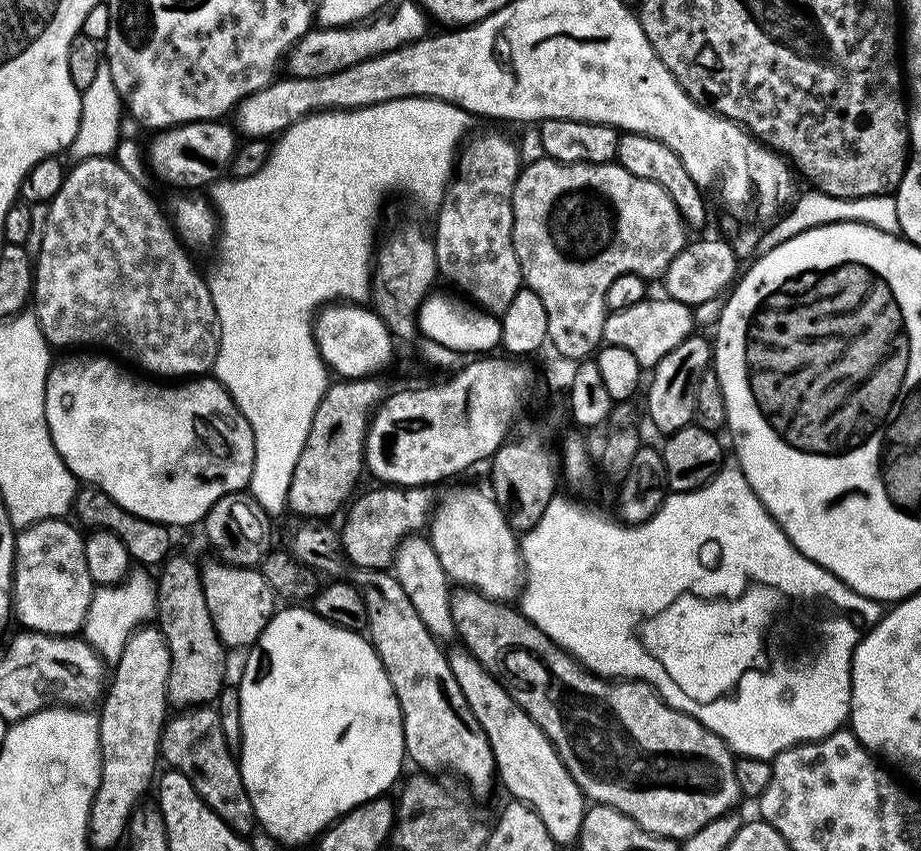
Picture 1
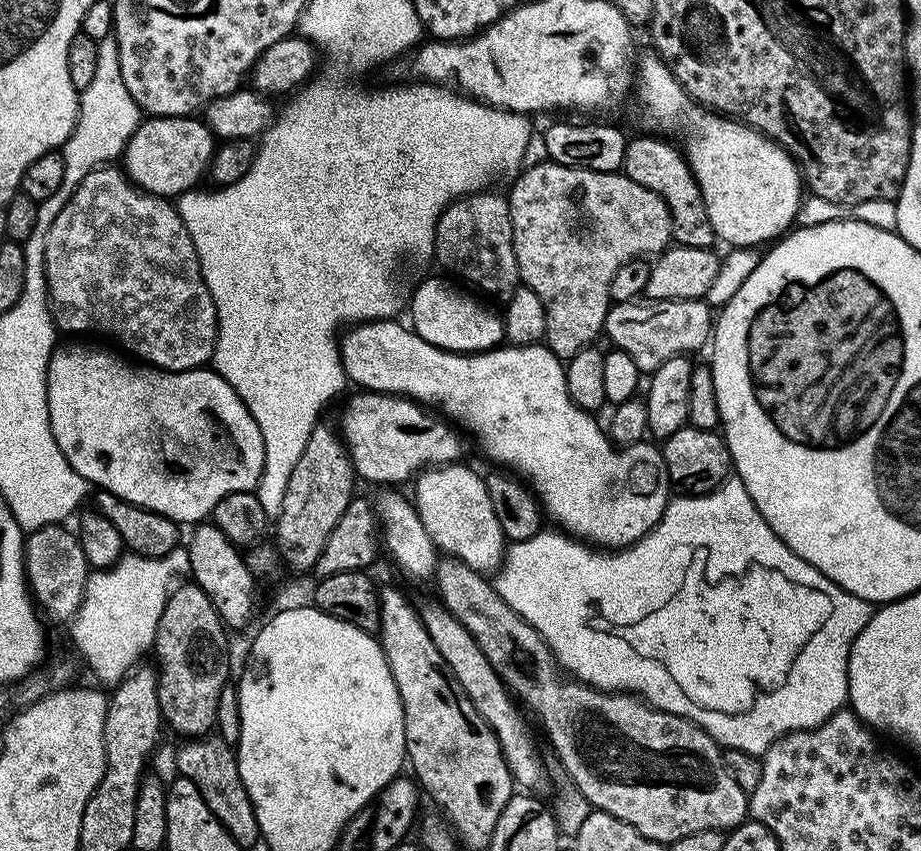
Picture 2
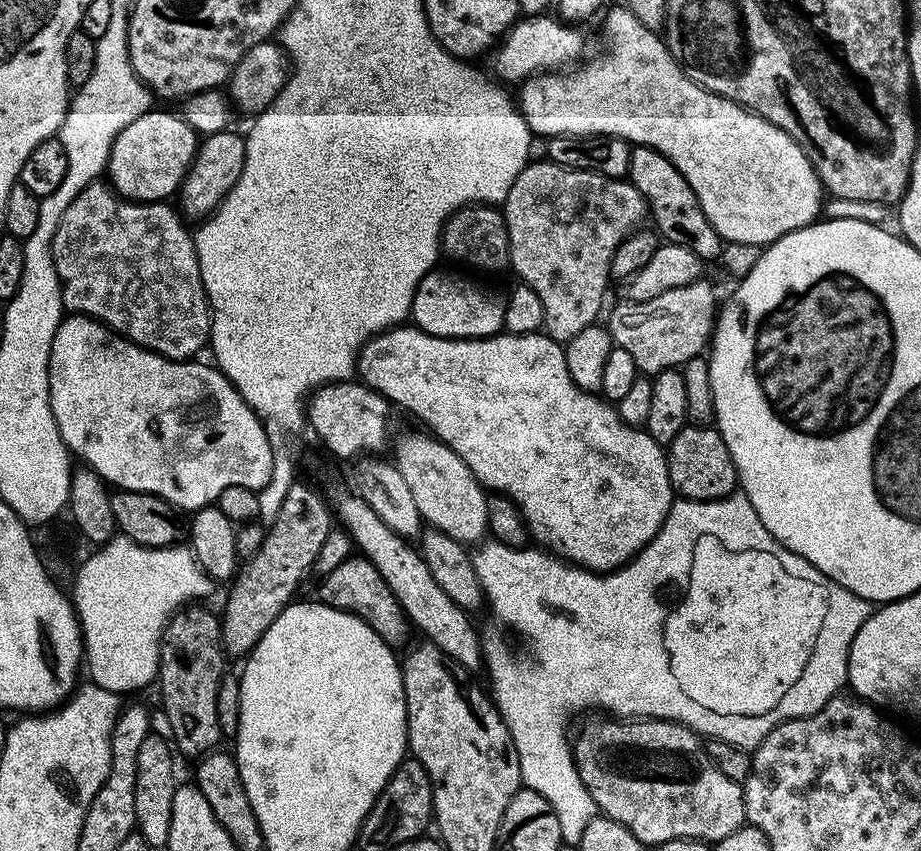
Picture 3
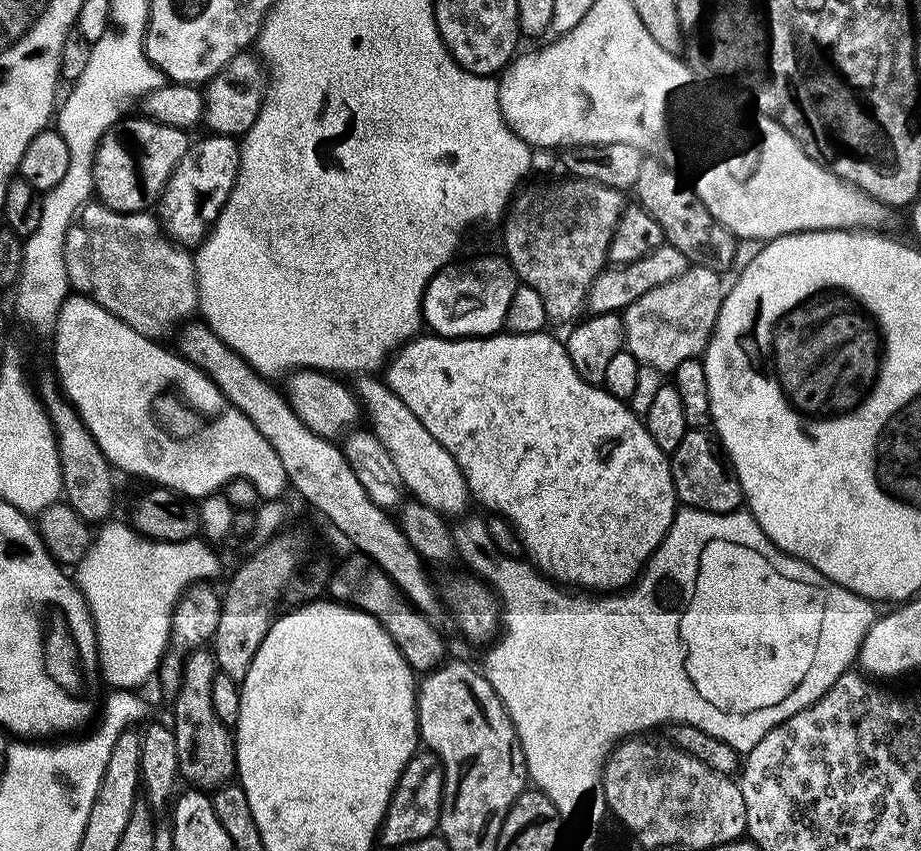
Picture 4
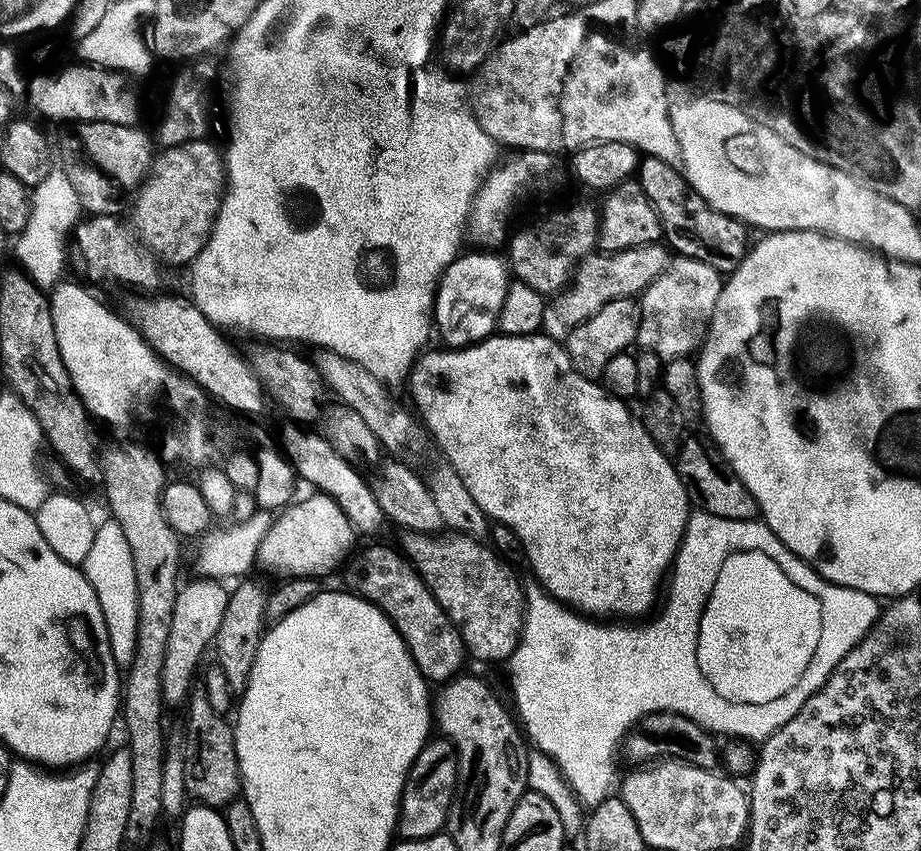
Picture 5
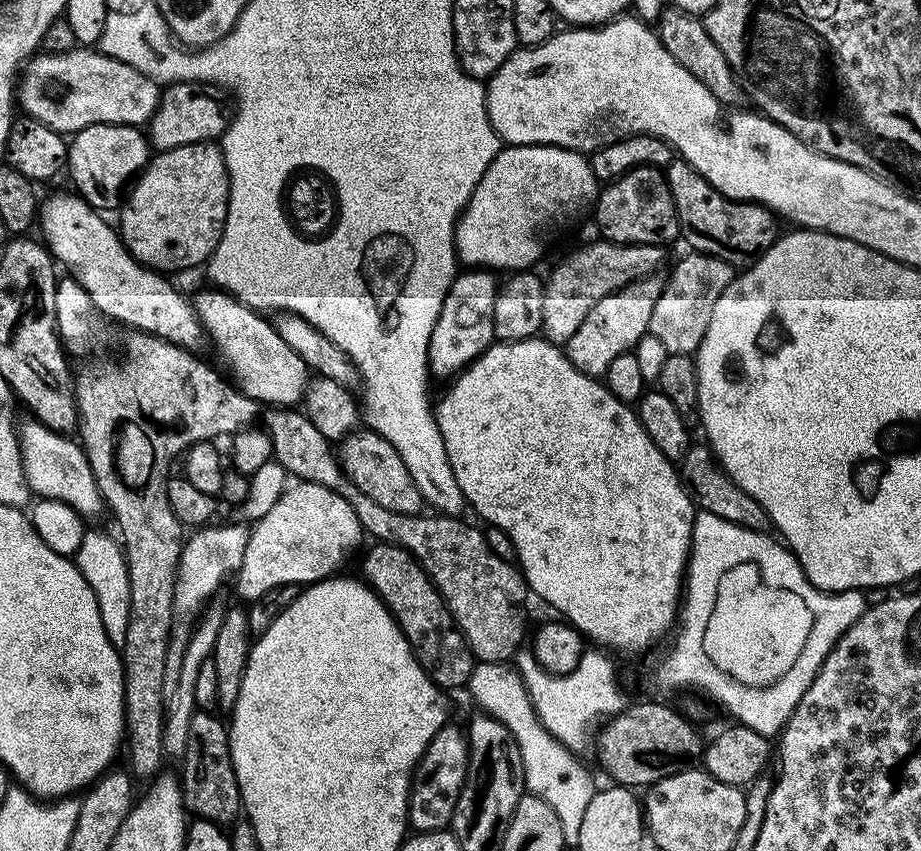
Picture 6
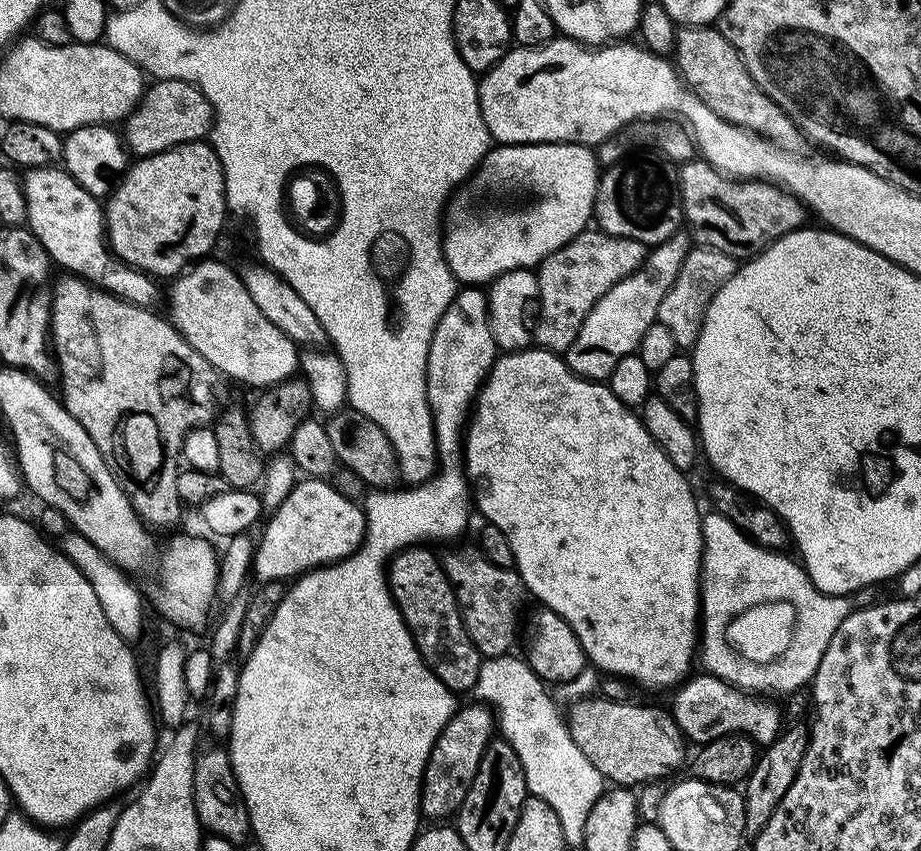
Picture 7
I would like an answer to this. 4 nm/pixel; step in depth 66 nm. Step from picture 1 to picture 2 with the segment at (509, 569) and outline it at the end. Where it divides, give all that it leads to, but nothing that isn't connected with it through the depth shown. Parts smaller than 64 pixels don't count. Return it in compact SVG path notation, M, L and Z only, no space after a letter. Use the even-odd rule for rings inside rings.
M453 462L423 469L415 477L415 484L416 513L418 518L422 518L422 526L426 526L426 534L430 534L437 549L466 562L466 566L481 574L499 569L506 551L506 541L498 526L498 518L494 518L494 506L490 506L485 477L467 468L464 462Z

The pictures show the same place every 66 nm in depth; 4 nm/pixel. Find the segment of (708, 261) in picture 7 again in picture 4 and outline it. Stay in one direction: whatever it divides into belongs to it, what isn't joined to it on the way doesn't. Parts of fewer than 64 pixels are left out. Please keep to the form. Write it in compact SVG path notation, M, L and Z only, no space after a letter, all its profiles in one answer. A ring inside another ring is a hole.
M703 262L689 266L678 278L665 282L662 286L654 286L650 294L642 294L638 302L625 308L622 313L624 322L624 342L626 350L640 365L654 367L661 374L670 374L678 366L678 362L695 360L708 347L708 339L716 325L720 307L726 295L726 284L720 281L720 276L715 267Z

